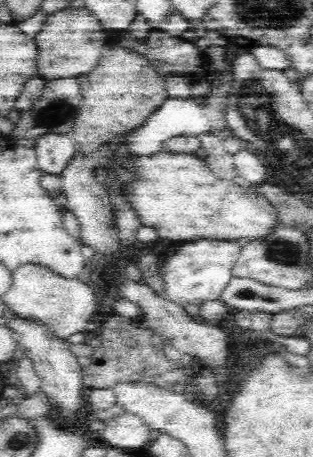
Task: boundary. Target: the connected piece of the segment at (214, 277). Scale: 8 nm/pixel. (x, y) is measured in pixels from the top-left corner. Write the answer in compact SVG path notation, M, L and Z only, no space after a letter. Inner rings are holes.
M197 240L183 244L179 252L167 254L167 258L163 256L161 274L166 286L165 298L178 305L201 305L207 300L217 300L232 278L231 270L241 250L240 241Z

